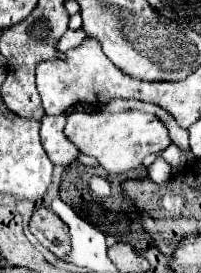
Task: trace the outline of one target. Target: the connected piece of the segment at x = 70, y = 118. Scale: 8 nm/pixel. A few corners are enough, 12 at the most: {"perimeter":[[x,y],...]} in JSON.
{"perimeter":[[73,111],[65,137],[109,173],[171,145],[145,111]]}

